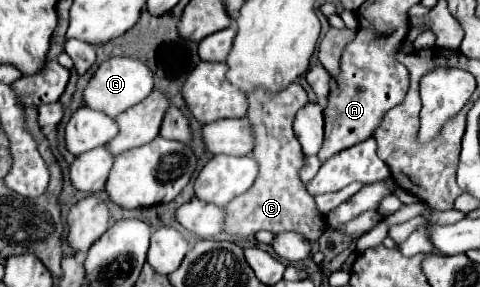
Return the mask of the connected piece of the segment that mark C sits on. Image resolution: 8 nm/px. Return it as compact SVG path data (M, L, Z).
M291 83L287 89L277 93L263 87L251 91L247 117L251 125L255 125L255 149L251 155L259 161L259 177L247 193L227 203L227 233L255 235L265 229L277 235L293 231L303 235L309 243L315 243L327 231L325 217L319 213L313 195L299 179L299 169L303 167L305 155L291 125L297 111L307 103L307 93L299 83Z

